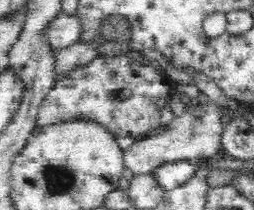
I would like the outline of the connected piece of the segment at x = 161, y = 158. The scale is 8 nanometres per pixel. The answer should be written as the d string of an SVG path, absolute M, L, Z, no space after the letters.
M208 102L205 105L192 103L181 117L175 117L166 127L155 129L145 138L135 141L123 152L124 168L137 175L151 175L167 163L175 161L199 162L220 151L220 138L224 127L220 122L219 107Z

